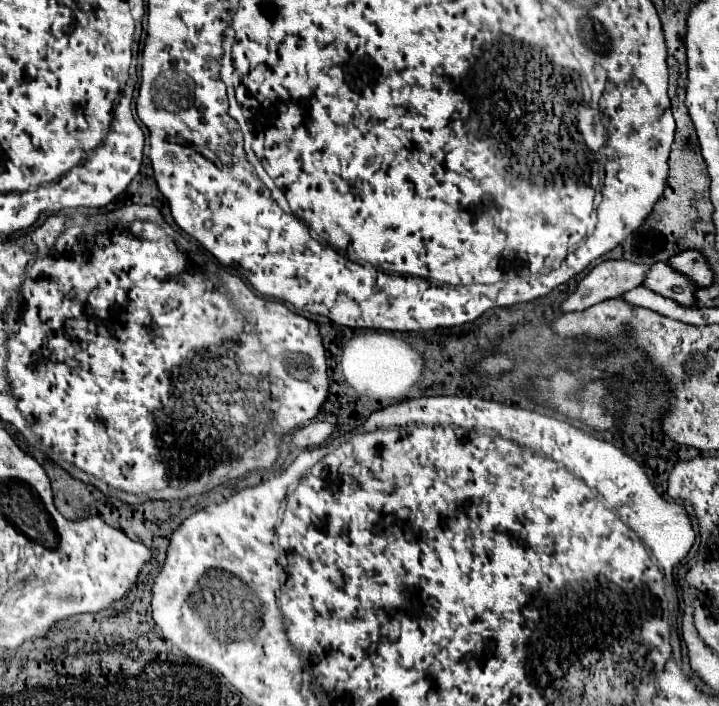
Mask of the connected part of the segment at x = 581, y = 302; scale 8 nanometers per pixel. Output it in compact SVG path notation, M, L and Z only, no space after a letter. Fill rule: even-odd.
M606 260L594 266L578 288L560 304L560 312L578 312L608 298L618 298L624 292L640 286L648 268L650 266L632 264L628 260Z

